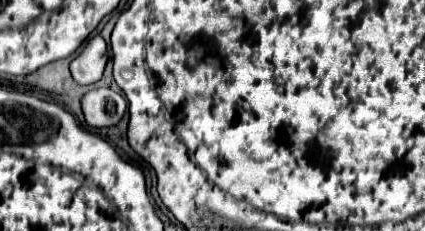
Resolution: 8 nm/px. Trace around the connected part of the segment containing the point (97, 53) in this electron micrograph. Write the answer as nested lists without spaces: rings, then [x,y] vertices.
[[[101,36],[91,38],[71,62],[71,74],[77,84],[95,84],[107,64],[107,46]]]

